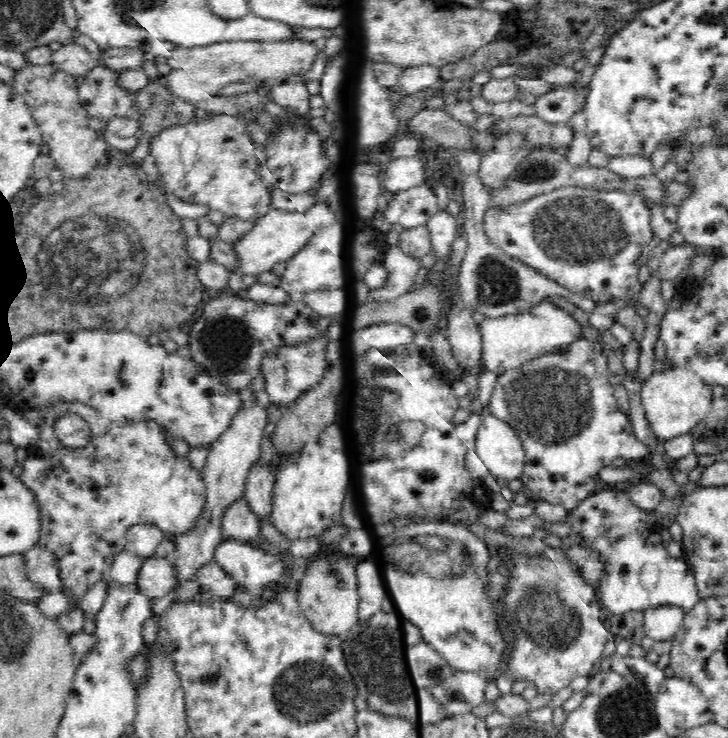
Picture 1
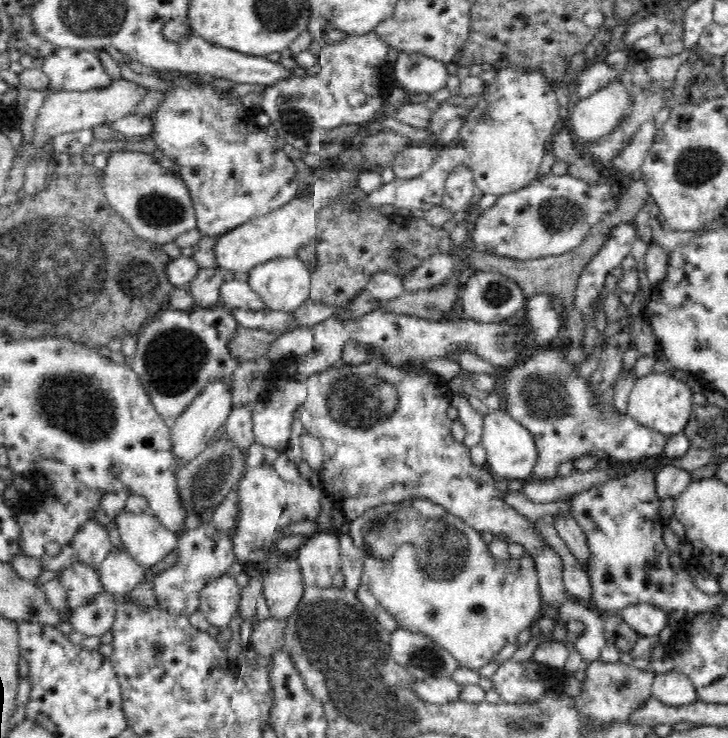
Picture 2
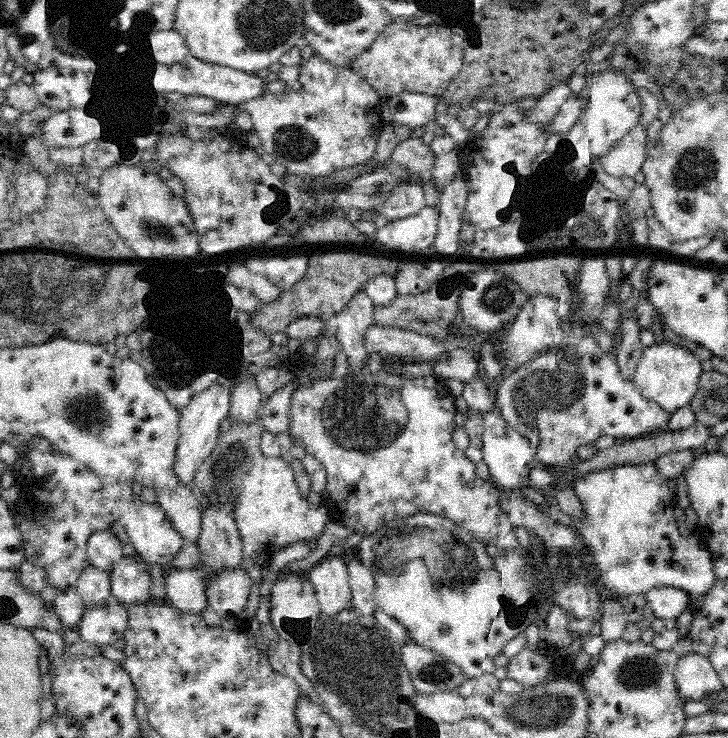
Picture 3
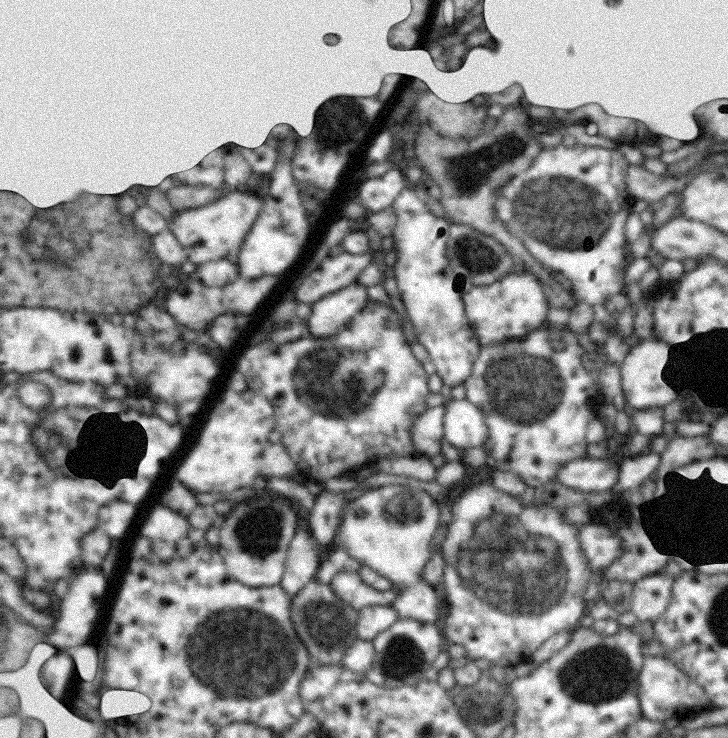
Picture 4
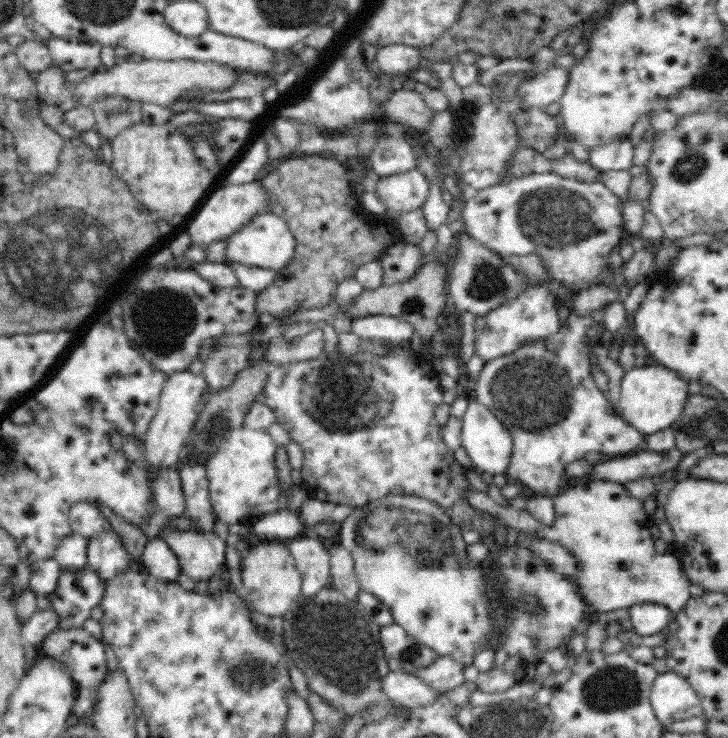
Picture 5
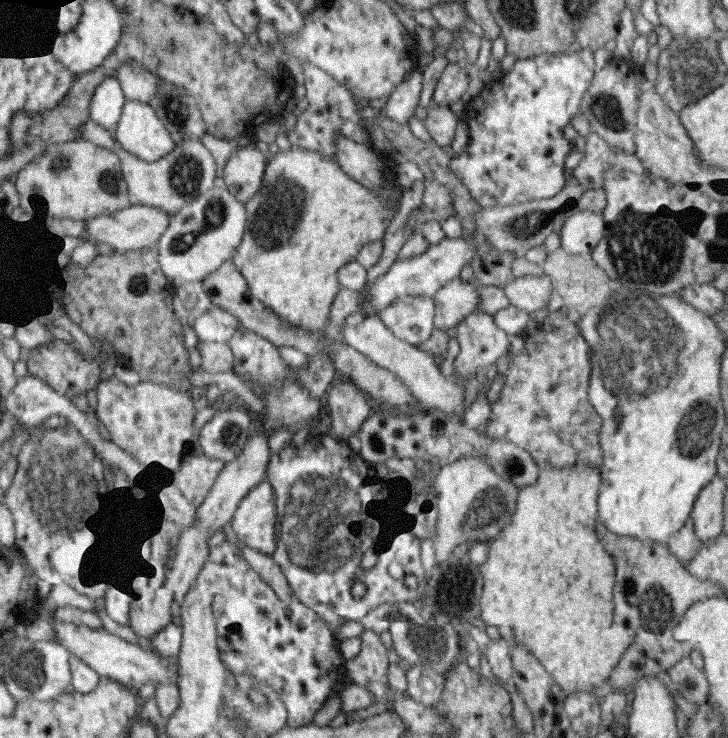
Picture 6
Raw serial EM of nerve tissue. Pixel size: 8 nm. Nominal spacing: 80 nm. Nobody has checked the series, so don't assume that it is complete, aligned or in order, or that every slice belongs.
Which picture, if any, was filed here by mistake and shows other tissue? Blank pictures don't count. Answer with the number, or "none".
6

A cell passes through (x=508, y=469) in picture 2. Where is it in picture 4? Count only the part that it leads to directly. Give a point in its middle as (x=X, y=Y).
(x=465, y=424)

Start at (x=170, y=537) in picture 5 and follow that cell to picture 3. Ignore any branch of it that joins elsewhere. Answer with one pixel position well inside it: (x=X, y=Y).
(x=227, y=594)

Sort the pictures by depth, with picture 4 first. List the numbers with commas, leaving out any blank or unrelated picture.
4, 1, 5, 3, 2

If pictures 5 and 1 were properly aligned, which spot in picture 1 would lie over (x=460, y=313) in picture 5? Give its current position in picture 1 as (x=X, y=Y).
(x=471, y=327)

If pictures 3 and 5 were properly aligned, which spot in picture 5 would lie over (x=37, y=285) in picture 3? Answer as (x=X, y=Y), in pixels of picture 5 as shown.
(x=53, y=280)

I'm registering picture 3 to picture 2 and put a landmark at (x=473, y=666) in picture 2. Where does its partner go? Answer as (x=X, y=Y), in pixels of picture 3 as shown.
(x=492, y=661)

